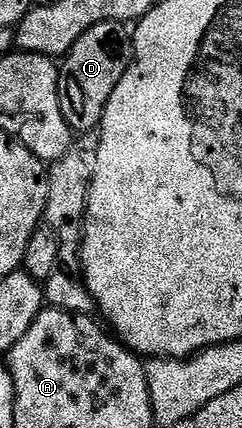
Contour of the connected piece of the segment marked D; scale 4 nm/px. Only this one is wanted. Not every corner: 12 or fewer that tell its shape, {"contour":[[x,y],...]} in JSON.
{"contour":[[126,25],[91,26],[59,64],[77,134],[100,125],[133,58]]}

